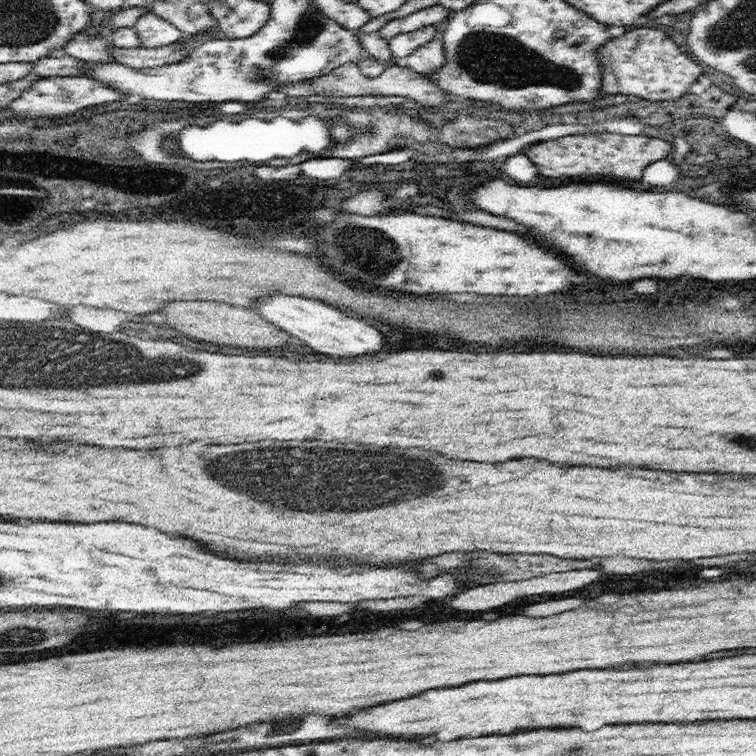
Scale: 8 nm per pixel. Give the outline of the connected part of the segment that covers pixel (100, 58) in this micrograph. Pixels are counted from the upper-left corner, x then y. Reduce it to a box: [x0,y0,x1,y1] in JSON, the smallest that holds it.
[63,31,116,63]

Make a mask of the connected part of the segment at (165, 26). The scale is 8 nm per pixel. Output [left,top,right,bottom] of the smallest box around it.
[133,12,185,49]

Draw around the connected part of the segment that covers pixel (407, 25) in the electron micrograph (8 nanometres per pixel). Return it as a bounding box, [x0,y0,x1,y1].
[378,5,454,42]

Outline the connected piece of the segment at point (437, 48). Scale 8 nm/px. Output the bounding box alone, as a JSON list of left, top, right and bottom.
[400,35,445,76]

